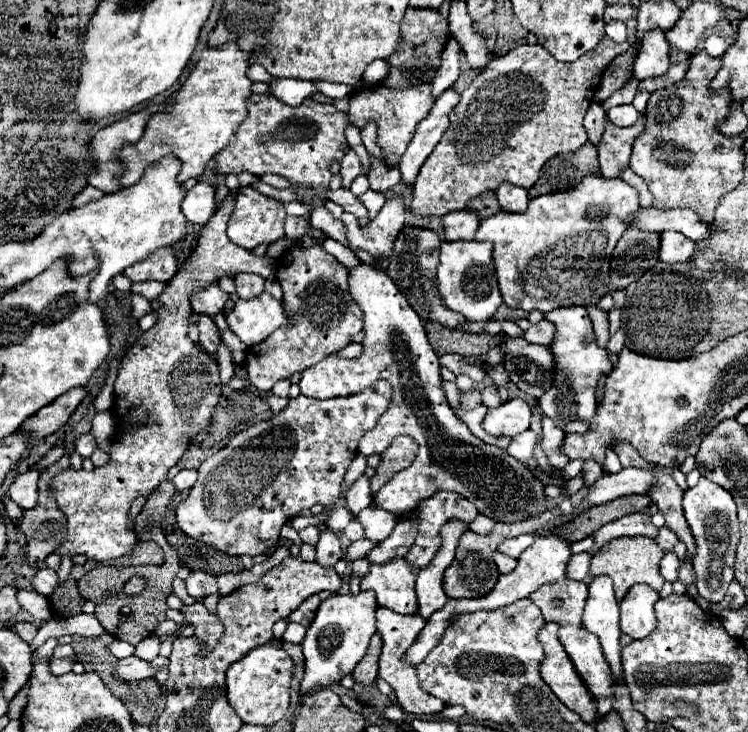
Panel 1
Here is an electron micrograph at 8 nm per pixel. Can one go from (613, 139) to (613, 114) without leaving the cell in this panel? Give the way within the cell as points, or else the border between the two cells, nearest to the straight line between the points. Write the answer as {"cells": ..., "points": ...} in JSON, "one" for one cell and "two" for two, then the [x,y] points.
{"cells":"two","points":[[605,117],[608,117],[608,120],[610,120],[610,122],[612,122],[614,126],[630,127],[636,124],[636,122],[639,120],[641,113]]}

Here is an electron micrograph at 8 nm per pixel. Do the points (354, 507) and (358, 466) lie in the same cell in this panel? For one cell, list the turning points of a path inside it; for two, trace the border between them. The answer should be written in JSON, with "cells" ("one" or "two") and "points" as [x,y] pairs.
{"cells":"two","points":[[346,492],[350,489],[350,486],[360,476],[362,476],[362,474],[364,474]]}

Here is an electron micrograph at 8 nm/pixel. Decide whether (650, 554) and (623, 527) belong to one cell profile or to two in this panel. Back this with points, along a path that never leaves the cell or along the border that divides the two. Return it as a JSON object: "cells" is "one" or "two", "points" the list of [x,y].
{"cells":"two","points":[[592,555],[600,550],[604,544],[614,540],[614,538],[647,536],[648,538],[655,539]]}

